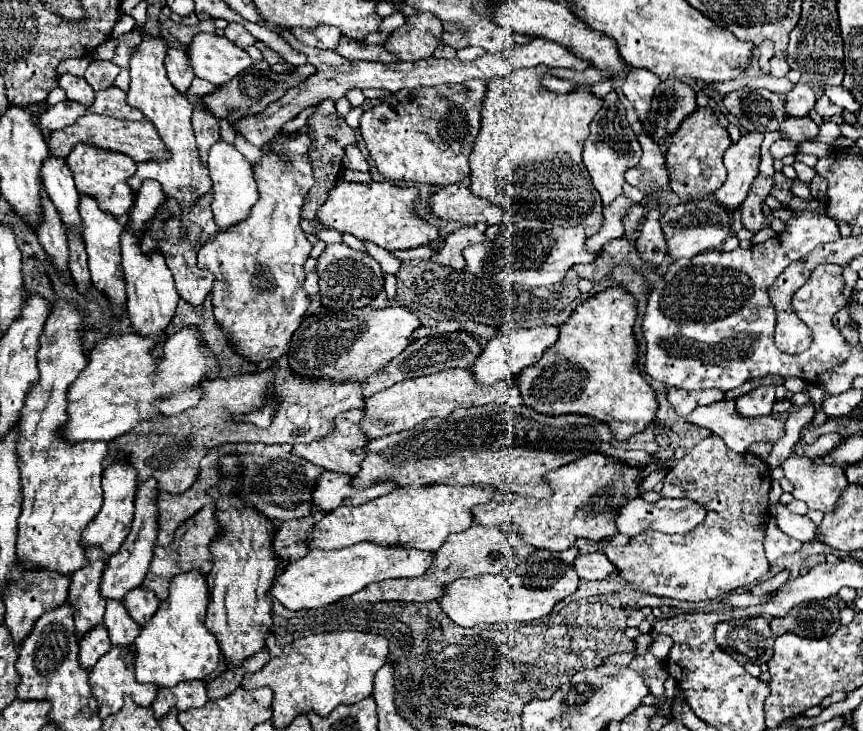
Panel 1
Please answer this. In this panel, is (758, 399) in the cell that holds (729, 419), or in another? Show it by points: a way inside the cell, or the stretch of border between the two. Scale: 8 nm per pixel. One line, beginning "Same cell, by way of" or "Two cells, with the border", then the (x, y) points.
Two cells, with the border (735, 400), (736, 411), (740, 415), (742, 415), (742, 417), (754, 418), (771, 414)

